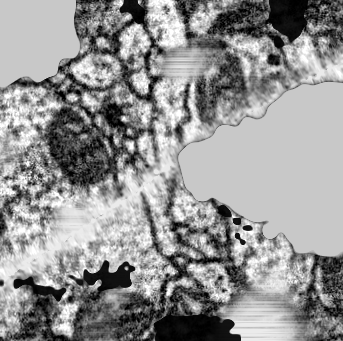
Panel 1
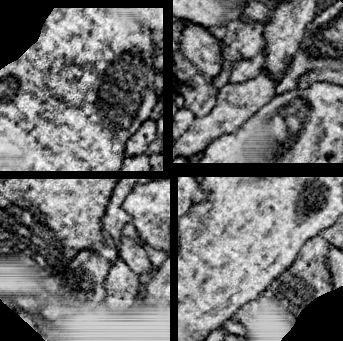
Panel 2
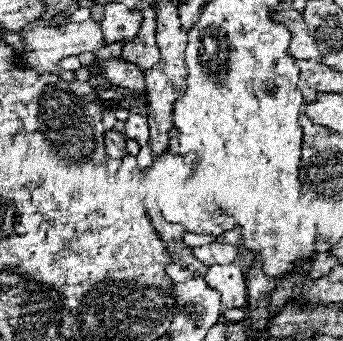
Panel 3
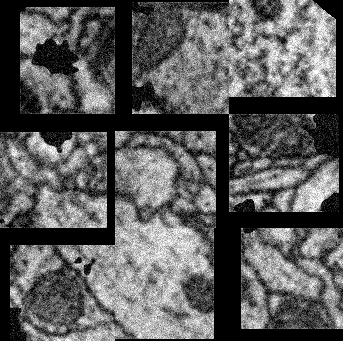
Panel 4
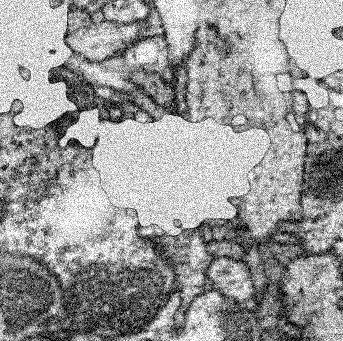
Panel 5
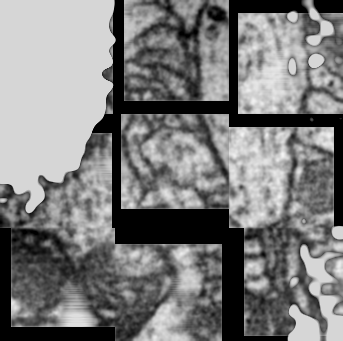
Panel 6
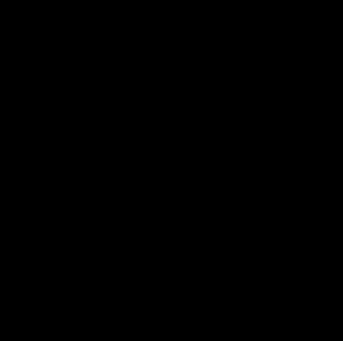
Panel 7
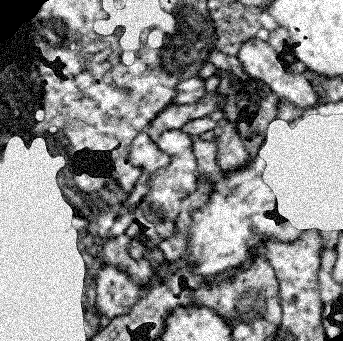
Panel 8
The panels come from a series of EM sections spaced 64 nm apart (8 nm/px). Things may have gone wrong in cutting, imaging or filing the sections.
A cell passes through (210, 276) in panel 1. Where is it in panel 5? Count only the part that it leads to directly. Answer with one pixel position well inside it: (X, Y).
(233, 279)

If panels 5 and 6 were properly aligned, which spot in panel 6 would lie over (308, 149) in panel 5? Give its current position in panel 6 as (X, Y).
(299, 162)

